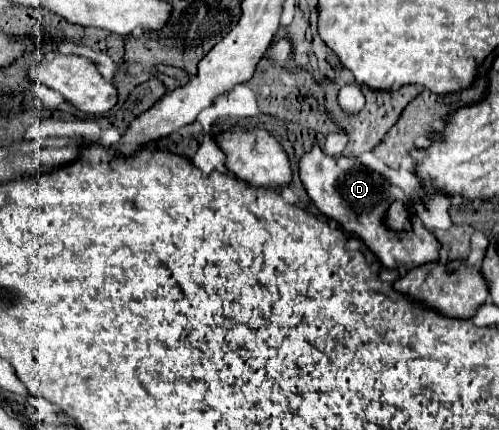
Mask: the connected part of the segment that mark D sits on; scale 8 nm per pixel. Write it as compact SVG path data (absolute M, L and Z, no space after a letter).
M313 147L307 151L301 161L299 161L299 175L301 181L317 205L317 209L339 221L345 231L355 233L357 237L363 239L363 243L381 259L381 263L389 269L415 269L419 265L431 263L439 259L439 241L431 231L423 227L423 221L413 213L411 215L411 229L409 231L393 231L387 229L385 217L387 209L393 201L403 201L407 203L407 195L391 185L383 175L355 163L353 159L347 157L325 157L321 147Z

